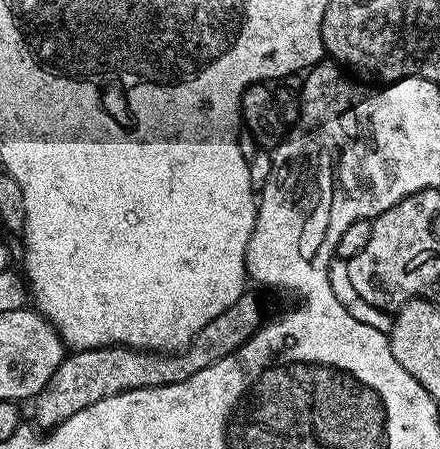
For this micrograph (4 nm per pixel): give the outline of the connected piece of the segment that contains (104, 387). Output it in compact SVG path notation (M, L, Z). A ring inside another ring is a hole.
M246 293L239 297L239 301L235 301L235 305L231 305L231 309L223 309L215 321L210 321L179 351L142 351L140 347L100 347L73 351L66 354L59 369L55 369L51 375L51 381L47 381L47 385L43 385L43 389L32 400L33 419L41 429L52 429L75 417L75 413L95 405L95 401L103 401L140 387L162 387L187 381L187 377L195 377L199 369L207 369L207 365L215 365L217 361L223 361L223 357L238 351L262 325L261 303L252 293Z

